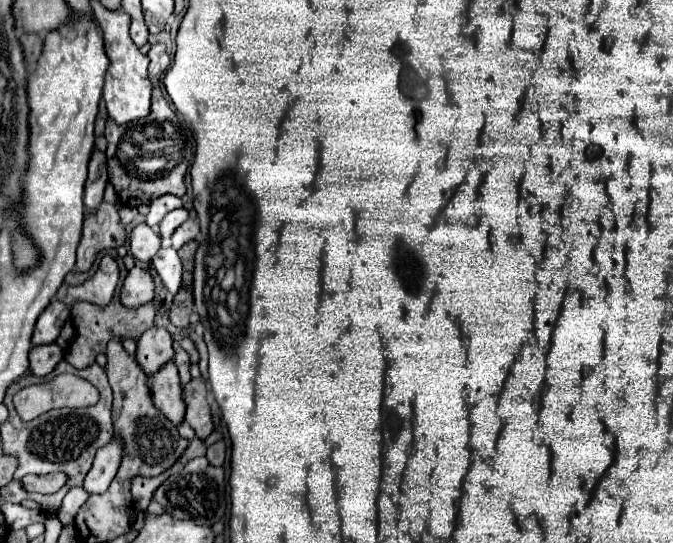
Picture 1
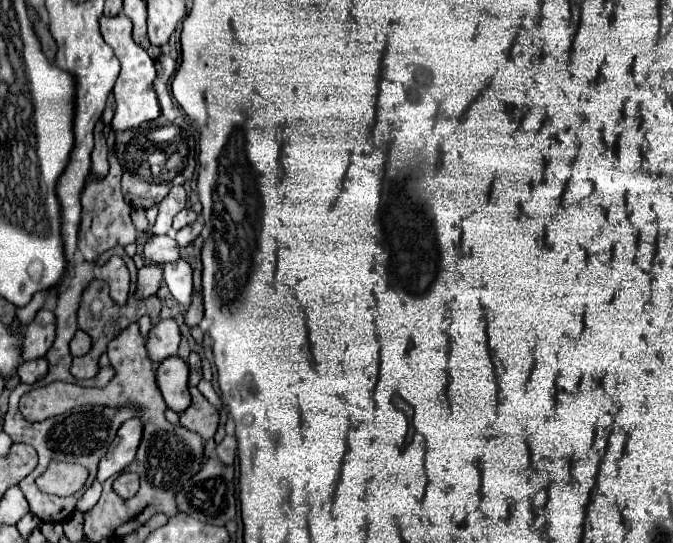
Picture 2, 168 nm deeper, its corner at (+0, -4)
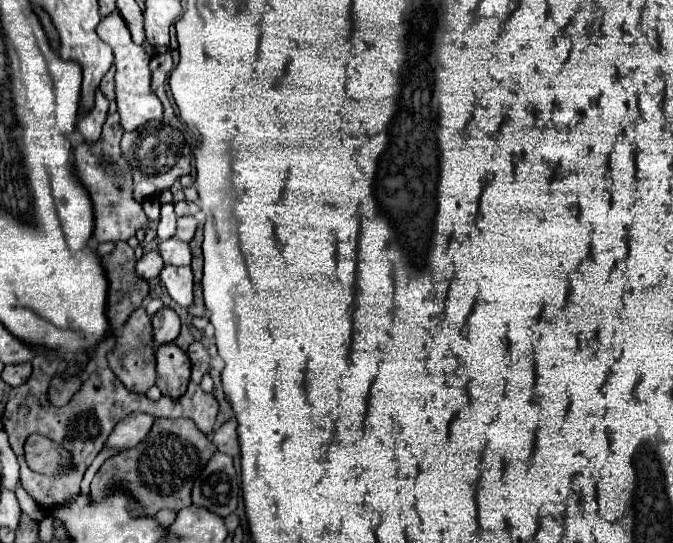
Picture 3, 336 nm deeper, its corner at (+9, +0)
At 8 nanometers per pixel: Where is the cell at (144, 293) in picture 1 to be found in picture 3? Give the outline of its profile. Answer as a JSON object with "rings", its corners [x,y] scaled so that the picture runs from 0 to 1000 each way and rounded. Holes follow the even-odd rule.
{"rings":[[[235,459],[217,466],[205,484],[202,484],[202,503],[211,510],[211,514],[226,514],[226,510],[235,510],[235,503],[241,499],[241,470],[235,466]]]}

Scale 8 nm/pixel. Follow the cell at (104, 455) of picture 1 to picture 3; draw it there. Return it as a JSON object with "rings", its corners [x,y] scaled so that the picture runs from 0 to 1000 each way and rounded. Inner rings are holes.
{"rings":[[[193,761],[184,775],[178,775],[169,786],[158,820],[169,823],[169,827],[199,823],[202,816],[208,816],[223,797],[229,775],[232,775],[232,768],[226,768],[220,761]]]}

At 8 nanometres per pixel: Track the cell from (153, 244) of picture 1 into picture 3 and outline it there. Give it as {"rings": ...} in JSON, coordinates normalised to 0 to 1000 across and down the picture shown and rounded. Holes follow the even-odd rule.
{"rings":[[[256,436],[256,440],[247,440],[247,444],[238,444],[238,466],[244,473],[244,481],[250,488],[282,488],[285,481],[285,462],[282,462],[282,451]]]}

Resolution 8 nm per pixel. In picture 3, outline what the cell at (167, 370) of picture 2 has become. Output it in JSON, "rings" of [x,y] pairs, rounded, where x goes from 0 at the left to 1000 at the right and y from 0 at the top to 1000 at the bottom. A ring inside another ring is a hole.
{"rings":[[[247,632],[232,643],[232,665],[235,665],[232,709],[238,713],[241,727],[256,731],[256,735],[270,731],[282,702],[279,654],[262,632]]]}

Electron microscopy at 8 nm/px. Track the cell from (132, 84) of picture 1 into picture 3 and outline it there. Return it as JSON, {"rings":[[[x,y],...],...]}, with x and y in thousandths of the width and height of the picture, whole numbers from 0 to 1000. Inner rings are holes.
{"rings":[[[166,24],[155,31],[146,46],[146,64],[155,79],[160,79],[169,94],[169,116],[172,116],[172,190],[175,208],[181,215],[184,241],[199,241],[211,234],[214,227],[226,219],[241,219],[241,190],[223,164],[223,101],[214,94],[214,87],[202,83],[193,68],[193,57],[187,53],[187,42],[175,24]]]}

